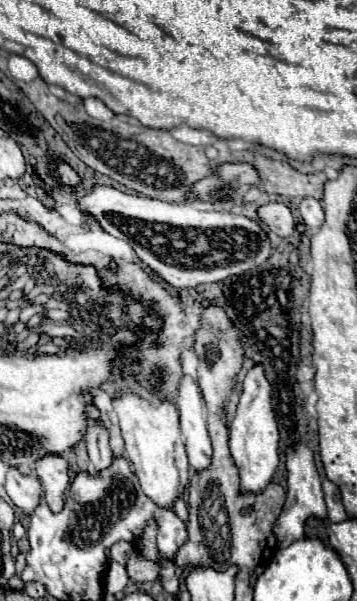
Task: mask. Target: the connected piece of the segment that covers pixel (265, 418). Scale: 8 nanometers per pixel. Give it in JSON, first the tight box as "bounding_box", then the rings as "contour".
{"bounding_box":[229,364,279,492],"contour":[[[253,364],[243,380],[241,400],[237,404],[235,420],[231,422],[231,430],[229,430],[231,456],[239,468],[241,490],[245,492],[261,492],[269,484],[279,462],[279,456],[277,456],[279,428],[277,428],[273,404],[271,404],[271,394],[273,394],[273,388],[265,376],[263,364]]]}

